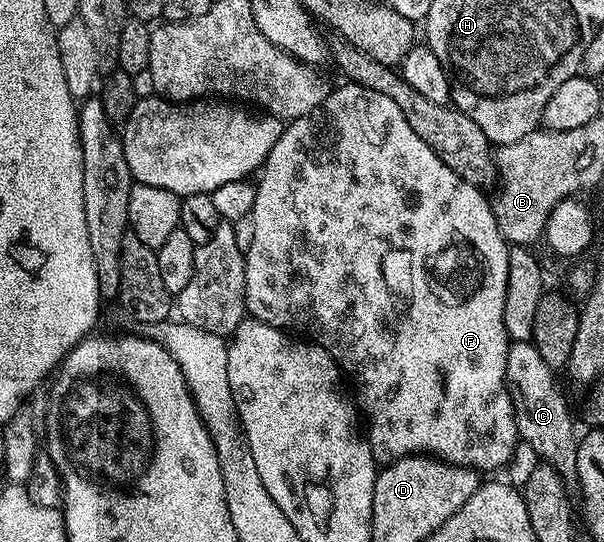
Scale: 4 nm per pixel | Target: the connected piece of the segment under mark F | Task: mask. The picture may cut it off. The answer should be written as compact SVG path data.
M345 81L342 84L342 87L334 86L330 90L329 96L313 112L292 120L286 126L285 131L279 137L279 141L275 141L275 149L271 149L271 153L265 158L264 167L259 172L261 180L256 180L255 183L257 192L255 193L255 205L253 206L252 213L253 220L255 221L255 233L251 236L251 241L244 248L246 312L252 318L263 321L267 325L280 327L282 331L296 333L306 340L317 343L323 349L327 349L327 353L337 362L338 367L347 376L351 387L351 382L353 382L354 388L352 387L352 390L355 392L355 402L360 414L363 416L364 422L367 424L367 438L370 447L373 448L373 453L378 464L393 463L397 459L402 459L408 455L427 455L435 459L442 459L444 463L454 463L460 467L472 467L478 473L493 471L496 467L504 468L508 464L519 442L515 409L513 408L511 393L507 389L507 381L505 380L507 377L507 353L509 352L511 340L507 329L503 325L503 301L507 297L507 257L509 256L510 244L506 243L505 238L499 233L499 225L493 216L493 205L487 198L486 192L480 187L463 181L463 177L455 174L437 156L435 149L431 149L431 145L427 145L427 141L423 141L423 137L419 137L419 133L415 133L415 129L411 129L411 125L407 125L407 117L403 117L403 113L399 113L399 105L395 105L395 101L391 101L391 97L387 97L383 93L375 93L375 89L363 89L363 85L359 85L358 83Z

